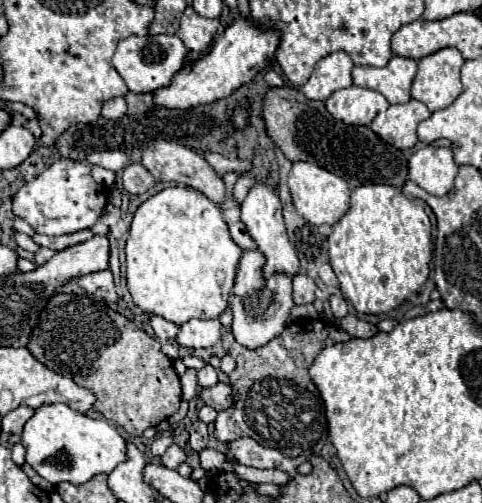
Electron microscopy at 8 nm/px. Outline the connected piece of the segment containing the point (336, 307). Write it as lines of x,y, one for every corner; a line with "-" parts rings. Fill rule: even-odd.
331,296
329,302
331,302
331,312
333,312
335,318
343,318
343,316
347,316
349,306
347,306
347,302
345,302
341,296

